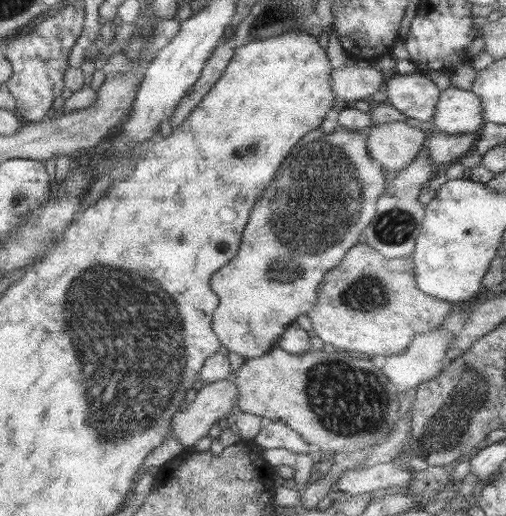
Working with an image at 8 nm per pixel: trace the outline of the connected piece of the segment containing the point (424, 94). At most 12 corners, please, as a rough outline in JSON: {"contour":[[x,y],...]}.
{"contour":[[424,72],[397,73],[387,105],[432,121],[440,91]]}

